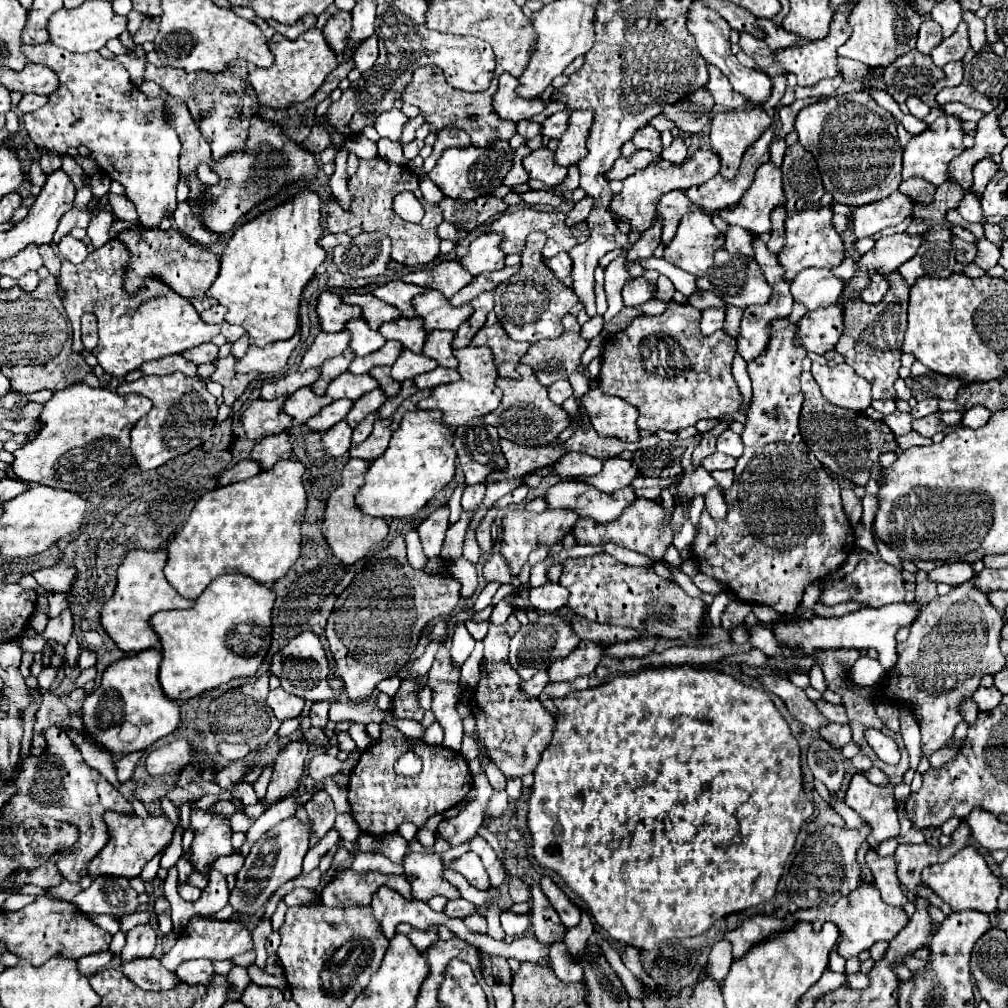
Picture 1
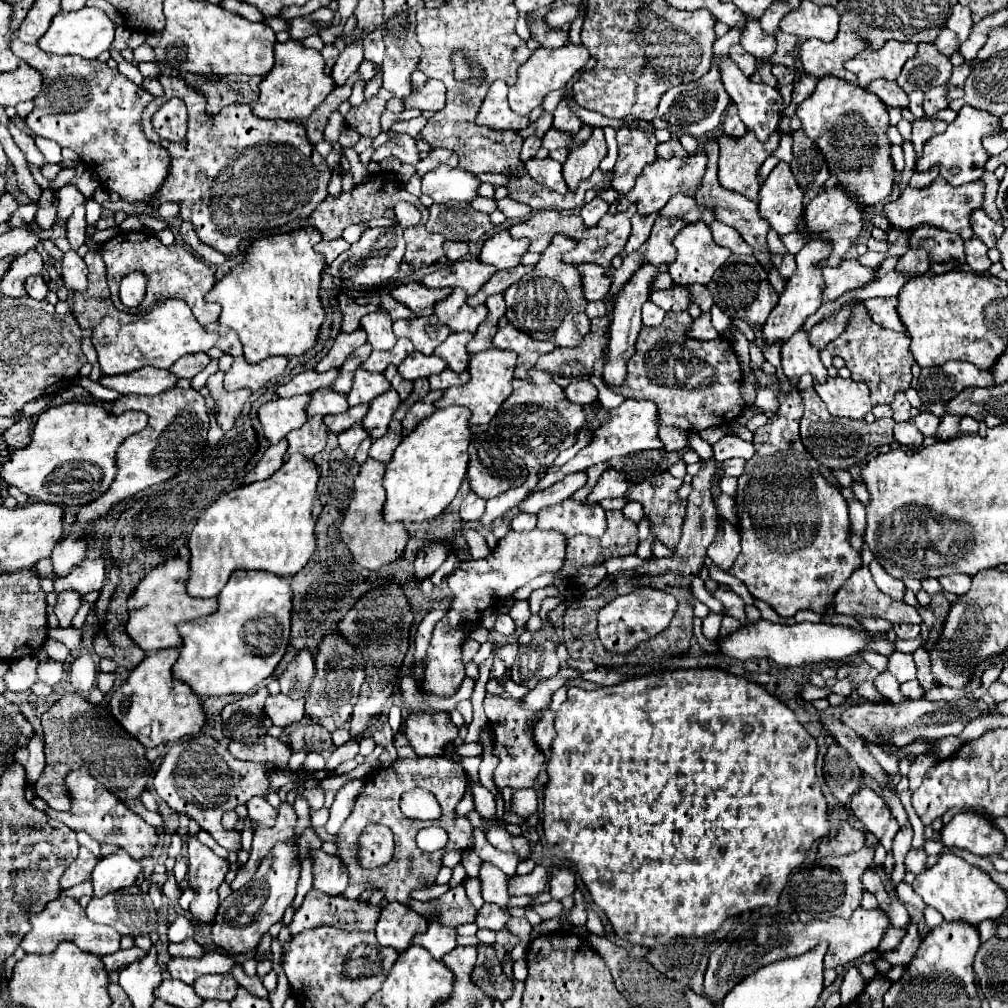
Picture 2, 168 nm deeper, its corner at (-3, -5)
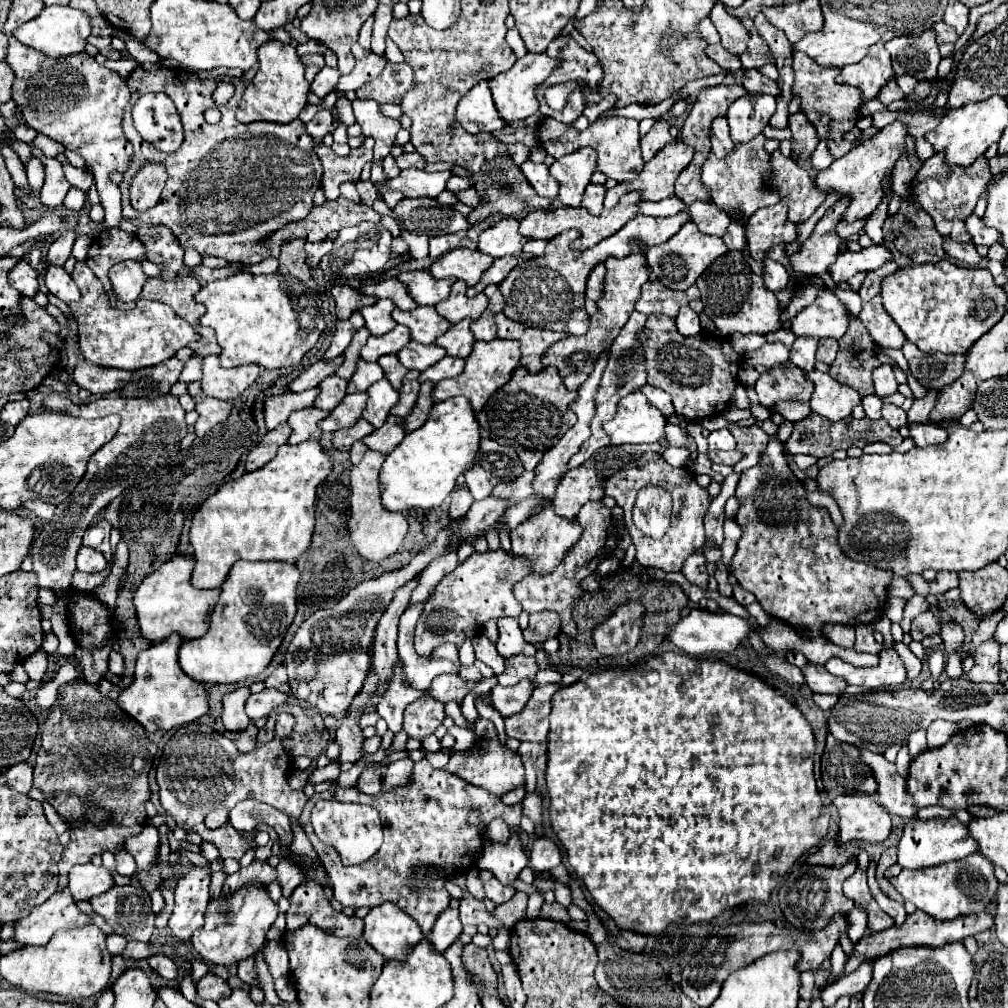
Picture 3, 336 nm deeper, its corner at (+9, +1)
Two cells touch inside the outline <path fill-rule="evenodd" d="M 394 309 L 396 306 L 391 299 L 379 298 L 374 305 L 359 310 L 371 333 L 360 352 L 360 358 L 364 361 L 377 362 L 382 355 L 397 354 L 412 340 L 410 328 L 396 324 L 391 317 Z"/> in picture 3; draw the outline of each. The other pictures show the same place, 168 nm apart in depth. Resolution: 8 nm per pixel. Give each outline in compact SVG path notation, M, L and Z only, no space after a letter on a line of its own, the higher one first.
M379 298L374 305L362 307L359 313L365 319L365 326L374 336L385 335L388 331L396 327L391 313L396 309L395 303L391 299Z
M396 324L394 329L385 335L370 337L360 352L360 358L368 362L377 362L382 355L397 354L405 345L412 340L410 328Z

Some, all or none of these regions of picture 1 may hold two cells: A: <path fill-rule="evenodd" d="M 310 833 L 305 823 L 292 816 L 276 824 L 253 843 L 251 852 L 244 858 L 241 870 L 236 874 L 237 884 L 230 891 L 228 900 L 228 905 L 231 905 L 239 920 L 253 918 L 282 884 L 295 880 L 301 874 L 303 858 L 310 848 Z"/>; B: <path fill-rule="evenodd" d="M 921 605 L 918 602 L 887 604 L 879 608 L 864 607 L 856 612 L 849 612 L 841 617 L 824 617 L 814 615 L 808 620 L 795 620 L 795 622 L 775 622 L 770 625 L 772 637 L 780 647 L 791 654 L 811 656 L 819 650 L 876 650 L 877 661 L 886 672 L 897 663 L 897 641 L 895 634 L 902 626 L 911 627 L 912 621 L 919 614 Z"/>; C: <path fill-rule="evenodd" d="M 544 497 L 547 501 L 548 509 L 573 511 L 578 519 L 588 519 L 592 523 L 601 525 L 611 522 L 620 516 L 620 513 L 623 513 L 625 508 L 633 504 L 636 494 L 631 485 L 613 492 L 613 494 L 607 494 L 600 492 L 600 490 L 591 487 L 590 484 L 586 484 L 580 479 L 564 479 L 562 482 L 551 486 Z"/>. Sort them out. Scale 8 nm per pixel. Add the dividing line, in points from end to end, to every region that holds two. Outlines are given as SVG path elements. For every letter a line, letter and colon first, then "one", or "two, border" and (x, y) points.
A: one
B: one
C: one

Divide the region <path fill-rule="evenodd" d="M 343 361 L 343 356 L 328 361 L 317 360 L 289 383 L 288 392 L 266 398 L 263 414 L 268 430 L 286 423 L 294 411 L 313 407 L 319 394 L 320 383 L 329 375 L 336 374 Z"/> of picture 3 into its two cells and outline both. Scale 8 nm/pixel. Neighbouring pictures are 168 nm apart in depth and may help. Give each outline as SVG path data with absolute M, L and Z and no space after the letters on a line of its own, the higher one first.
M343 356L328 361L323 359L315 361L313 365L289 383L289 392L304 392L319 387L326 377L336 374L336 370L343 361Z
M319 387L304 392L285 392L265 399L263 414L268 430L286 423L294 411L301 411L314 406L319 394Z

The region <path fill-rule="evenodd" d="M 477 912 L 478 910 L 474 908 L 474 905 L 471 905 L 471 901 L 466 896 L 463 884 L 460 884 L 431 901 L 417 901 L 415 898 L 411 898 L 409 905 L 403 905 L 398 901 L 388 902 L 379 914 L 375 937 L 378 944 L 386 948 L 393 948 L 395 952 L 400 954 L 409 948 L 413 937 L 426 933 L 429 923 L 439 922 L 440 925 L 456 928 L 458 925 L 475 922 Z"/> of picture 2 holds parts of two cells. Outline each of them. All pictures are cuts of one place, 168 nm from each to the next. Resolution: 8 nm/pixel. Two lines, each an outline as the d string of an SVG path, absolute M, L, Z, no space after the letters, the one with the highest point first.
M460 884L457 887L452 887L441 897L431 901L417 901L415 898L411 898L409 907L416 911L416 913L419 913L419 915L422 915L422 917L424 917L429 923L439 922L440 925L454 928L458 925L460 926L462 924L475 922L478 912L478 910L474 908L474 905L471 905L471 901L469 901L466 896L463 884Z
M391 901L381 909L375 927L375 937L378 944L393 948L400 954L409 948L413 937L426 933L428 924L429 922L409 905Z

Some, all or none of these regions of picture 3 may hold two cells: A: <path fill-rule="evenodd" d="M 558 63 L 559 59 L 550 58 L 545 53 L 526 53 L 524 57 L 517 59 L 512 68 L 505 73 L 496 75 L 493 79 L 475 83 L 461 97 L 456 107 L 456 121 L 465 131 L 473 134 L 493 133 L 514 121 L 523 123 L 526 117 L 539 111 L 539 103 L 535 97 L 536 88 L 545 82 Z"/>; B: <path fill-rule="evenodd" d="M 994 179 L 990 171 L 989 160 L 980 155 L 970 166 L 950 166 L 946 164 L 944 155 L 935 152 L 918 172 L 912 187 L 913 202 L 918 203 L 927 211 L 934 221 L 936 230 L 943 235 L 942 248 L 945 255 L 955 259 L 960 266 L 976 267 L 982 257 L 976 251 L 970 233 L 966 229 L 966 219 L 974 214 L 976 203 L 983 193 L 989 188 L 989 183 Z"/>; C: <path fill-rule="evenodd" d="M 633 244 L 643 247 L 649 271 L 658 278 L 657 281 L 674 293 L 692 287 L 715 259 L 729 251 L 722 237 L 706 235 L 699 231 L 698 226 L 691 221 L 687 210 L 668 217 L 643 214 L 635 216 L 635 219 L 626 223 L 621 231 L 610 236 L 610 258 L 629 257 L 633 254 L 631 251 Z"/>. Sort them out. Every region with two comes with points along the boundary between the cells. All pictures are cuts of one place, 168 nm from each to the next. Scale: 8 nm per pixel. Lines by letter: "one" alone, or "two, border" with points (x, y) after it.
A: two, border (488, 80), (487, 83), (497, 114), (507, 124)
B: two, border (943, 236), (949, 236), (957, 241), (972, 242)
C: two, border (690, 220), (688, 219), (669, 239), (651, 246), (646, 252)

